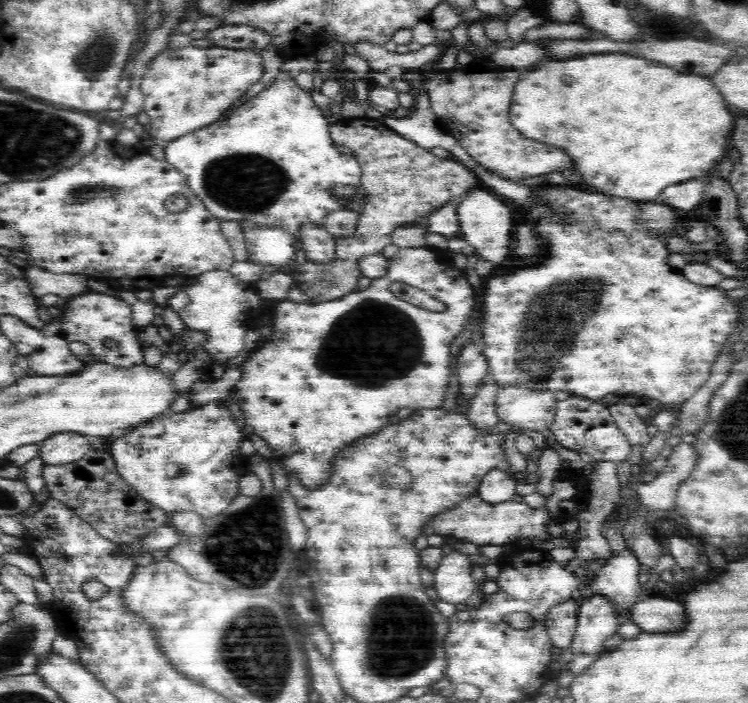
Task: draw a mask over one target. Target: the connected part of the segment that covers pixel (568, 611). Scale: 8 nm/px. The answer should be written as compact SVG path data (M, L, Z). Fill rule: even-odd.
M572 598L563 603L555 604L548 612L546 631L552 645L557 649L570 647L578 627L579 600Z

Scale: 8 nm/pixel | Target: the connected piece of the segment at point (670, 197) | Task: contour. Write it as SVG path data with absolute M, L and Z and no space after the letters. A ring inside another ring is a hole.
M697 179L680 181L664 188L665 190L654 202L672 209L692 212L702 202L705 188L706 185Z

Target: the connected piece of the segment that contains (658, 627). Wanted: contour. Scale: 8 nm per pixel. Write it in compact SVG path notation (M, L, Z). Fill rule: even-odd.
M644 598L636 601L630 608L630 621L644 633L666 633L668 628L680 628L680 620L684 620L684 612L680 612L680 602L668 598Z

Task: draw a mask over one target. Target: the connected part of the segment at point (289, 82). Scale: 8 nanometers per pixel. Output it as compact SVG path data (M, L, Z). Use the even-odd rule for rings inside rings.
M280 70L280 74L267 89L242 103L235 113L168 142L164 146L165 159L184 174L187 184L219 221L240 224L247 219L278 226L299 238L297 228L304 221L324 225L326 214L336 209L352 211L353 202L364 200L362 194L336 194L337 187L360 183L361 167L355 157L342 154L334 146L329 125L328 117L316 106L311 95Z

